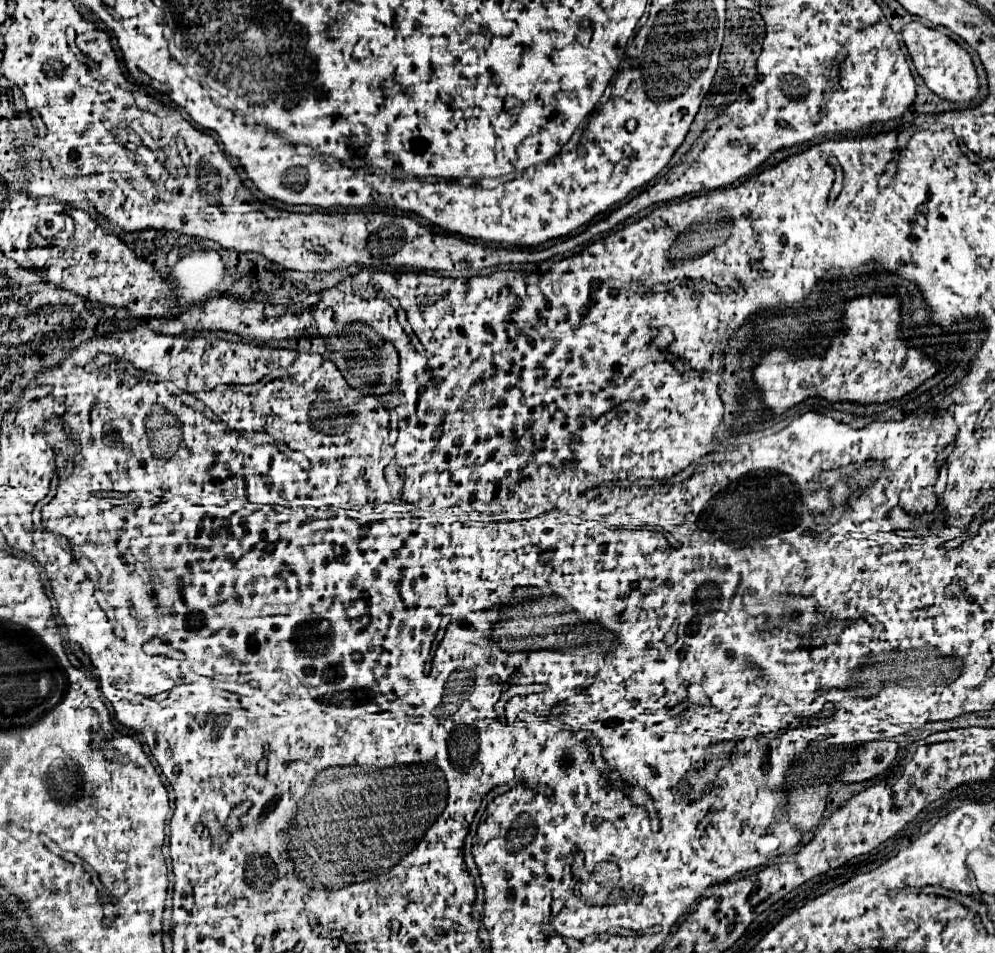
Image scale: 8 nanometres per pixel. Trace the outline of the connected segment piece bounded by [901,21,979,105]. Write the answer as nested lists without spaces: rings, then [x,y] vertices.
[[[909,23],[901,29],[905,47],[913,59],[913,65],[917,69],[917,73],[921,75],[921,79],[925,81],[925,85],[939,95],[941,99],[953,101],[953,103],[971,103],[971,99],[977,95],[977,73],[973,67],[973,61],[969,57],[969,53],[957,45],[951,37],[947,37],[945,33],[931,29],[923,23]]]

